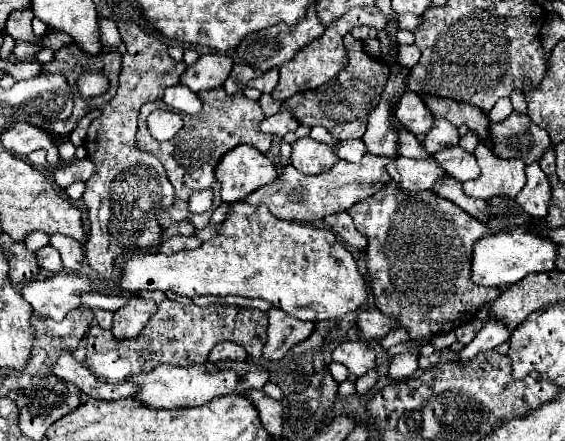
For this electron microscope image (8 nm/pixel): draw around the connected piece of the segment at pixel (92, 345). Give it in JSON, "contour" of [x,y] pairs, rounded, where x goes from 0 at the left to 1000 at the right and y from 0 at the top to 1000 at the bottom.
{"contour":[[[288,678],[250,755],[235,769],[207,769],[196,751],[165,741],[154,760],[150,823],[172,859],[186,868],[214,868],[235,850],[274,837],[281,823],[310,832],[356,828],[388,773],[416,773],[434,787],[444,814],[458,814],[473,773],[473,710],[458,701],[419,701],[409,692],[320,692],[317,683]]]}

